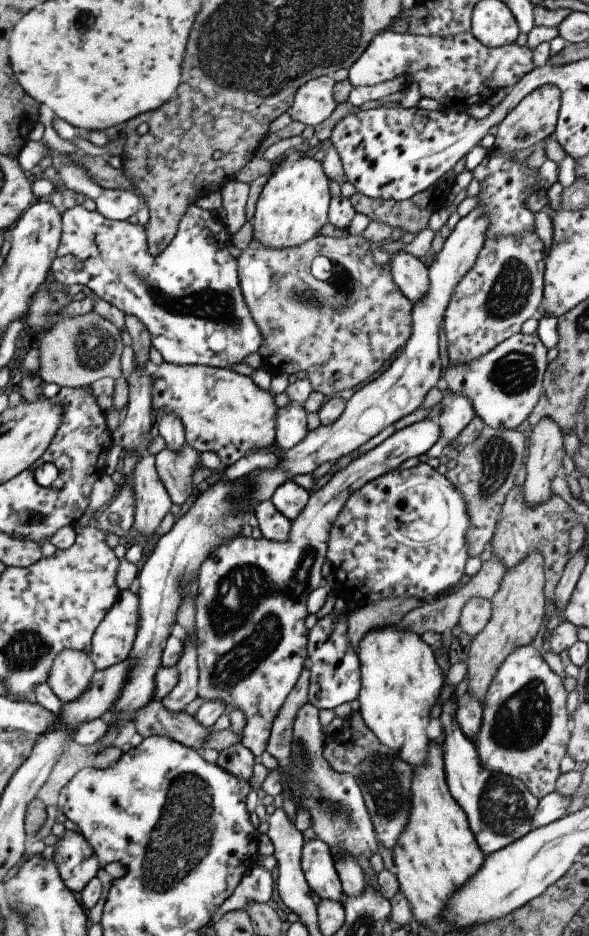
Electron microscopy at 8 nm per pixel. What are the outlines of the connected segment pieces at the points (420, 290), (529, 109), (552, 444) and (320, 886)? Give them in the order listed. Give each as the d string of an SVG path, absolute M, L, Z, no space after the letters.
M401 251L390 256L388 262L395 286L411 304L427 294L427 269L417 257Z
M544 84L528 92L497 125L492 149L502 153L512 153L521 150L521 148L529 148L539 140L544 140L547 136L552 135L555 130L559 107L560 92L555 85Z
M541 418L532 428L523 482L523 500L527 506L537 506L553 494L549 482L561 473L564 453L561 437L559 426L551 418Z
M319 839L303 843L300 856L300 867L307 886L320 900L340 902L342 891L329 848Z

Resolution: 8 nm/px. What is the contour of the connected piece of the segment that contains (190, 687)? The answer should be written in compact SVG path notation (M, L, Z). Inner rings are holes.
M185 634L183 652L175 664L177 668L177 684L159 702L169 712L184 712L183 708L196 697L197 694L197 665L195 636Z

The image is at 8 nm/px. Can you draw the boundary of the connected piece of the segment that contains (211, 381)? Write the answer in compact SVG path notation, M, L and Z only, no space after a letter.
M165 361L159 366L150 366L150 370L151 408L153 408L155 420L161 413L175 414L183 424L187 446L195 448L197 452L211 451L217 454L223 466L229 467L248 452L265 450L275 440L275 412L279 408L274 404L274 394L261 390L251 377L239 375L230 369L203 365L174 365Z

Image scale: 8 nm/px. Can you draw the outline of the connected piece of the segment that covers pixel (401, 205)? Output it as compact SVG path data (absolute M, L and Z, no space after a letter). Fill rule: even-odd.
M449 170L449 172L446 172L433 184L430 184L423 190L423 192L418 192L411 196L411 198L402 201L394 201L393 199L375 199L362 195L357 191L355 191L355 194L348 199L355 213L365 214L369 220L376 220L377 222L386 224L397 234L398 232L401 232L402 229L407 230L407 233L413 232L413 234L417 234L427 227L429 216L438 210L438 208L443 207L445 202L447 202L447 194L451 192L451 184L453 184L453 180L453 172Z

